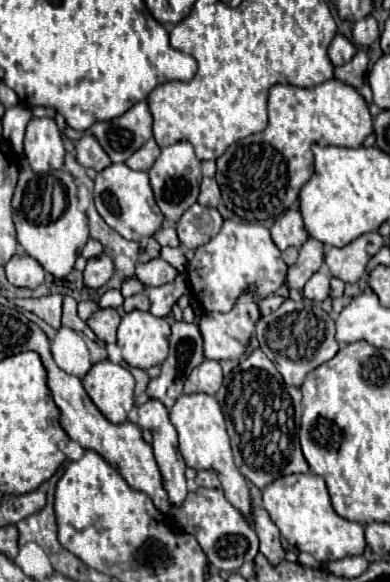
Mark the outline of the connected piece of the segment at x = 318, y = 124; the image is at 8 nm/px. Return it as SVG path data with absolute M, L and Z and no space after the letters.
M335 78L315 86L315 88L297 88L291 84L275 84L269 90L269 126L253 136L247 136L227 148L223 156L217 158L215 180L221 188L225 206L245 220L267 220L283 216L289 206L297 200L301 186L311 178L314 172L313 144L321 146L343 146L359 148L363 140L373 132L373 118L369 114L367 102L363 96L349 84Z

